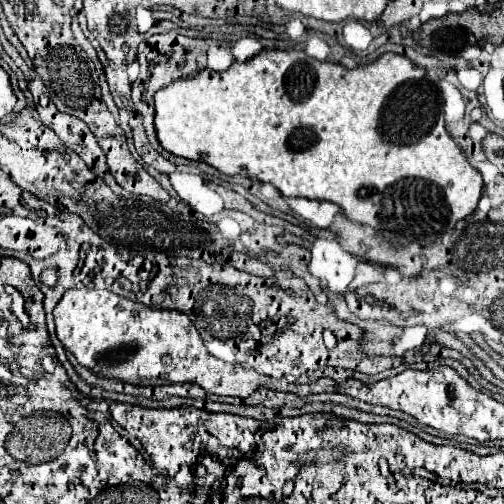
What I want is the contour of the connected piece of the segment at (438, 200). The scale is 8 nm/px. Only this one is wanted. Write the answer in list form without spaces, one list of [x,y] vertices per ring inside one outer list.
[[[261,50],[257,56],[245,62],[233,62],[223,72],[205,68],[195,78],[175,80],[169,86],[161,88],[155,94],[155,128],[157,128],[157,138],[161,146],[175,156],[207,162],[209,166],[217,168],[223,174],[255,176],[261,182],[271,182],[283,196],[303,196],[311,200],[335,202],[337,206],[341,206],[343,214],[349,220],[367,224],[375,228],[385,240],[397,240],[401,244],[409,244],[409,242],[427,244],[439,238],[441,234],[453,230],[459,220],[475,212],[483,192],[481,172],[469,164],[467,156],[463,154],[463,150],[457,146],[457,142],[451,138],[451,134],[445,128],[441,90],[431,80],[427,80],[425,68],[417,66],[405,54],[395,54],[395,52],[387,52],[367,66],[355,66],[349,70],[343,64],[315,60],[307,56],[303,50]]]

